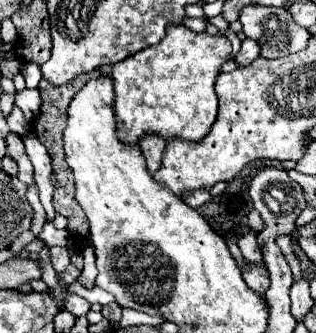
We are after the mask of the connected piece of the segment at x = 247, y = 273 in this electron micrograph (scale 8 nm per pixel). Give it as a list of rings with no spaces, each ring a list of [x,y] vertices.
[[[248,262],[242,270],[242,278],[244,282],[256,290],[260,296],[264,296],[264,290],[268,290],[268,268],[264,264],[256,266],[254,262]]]

